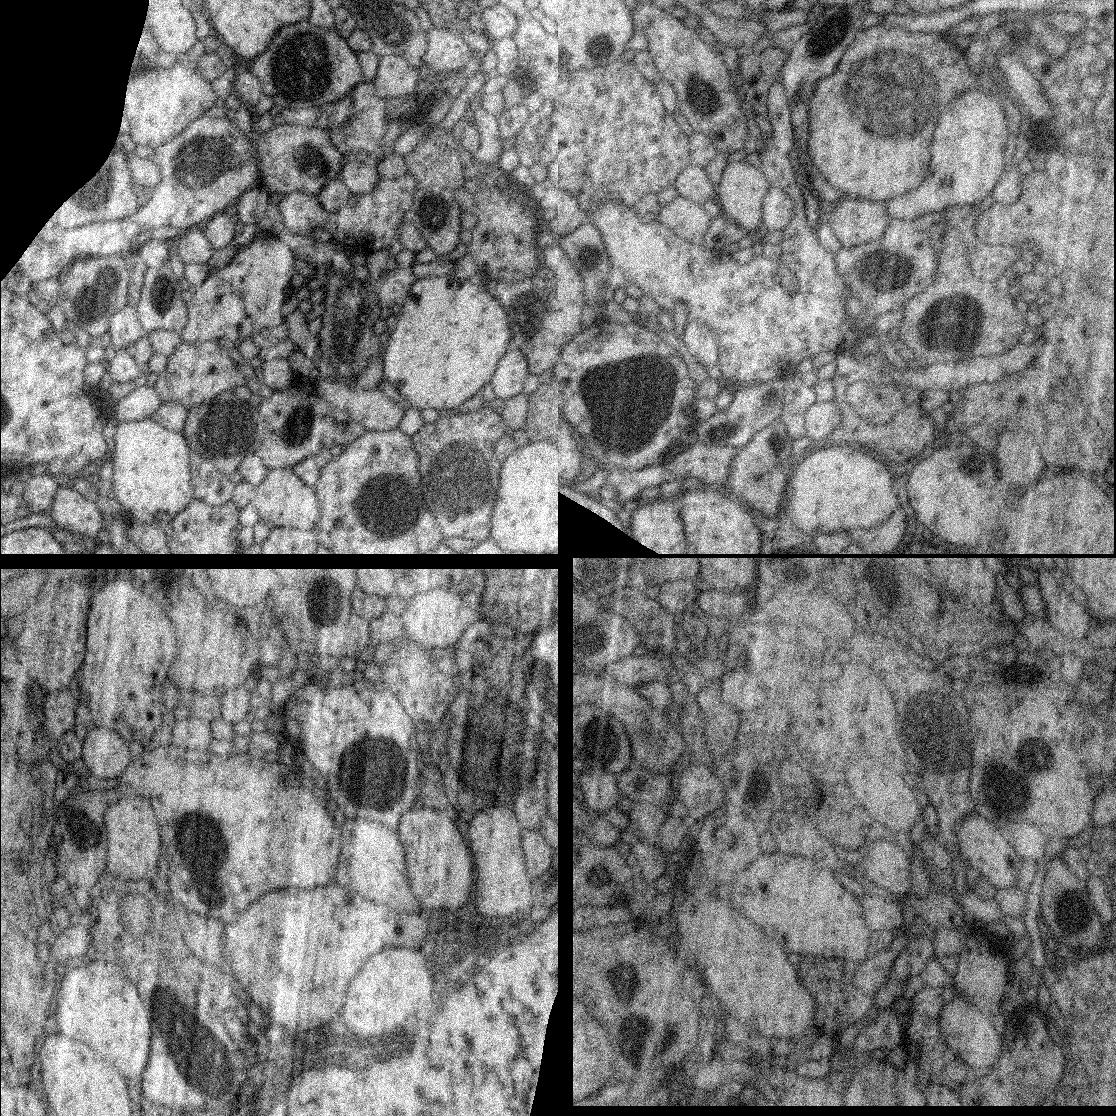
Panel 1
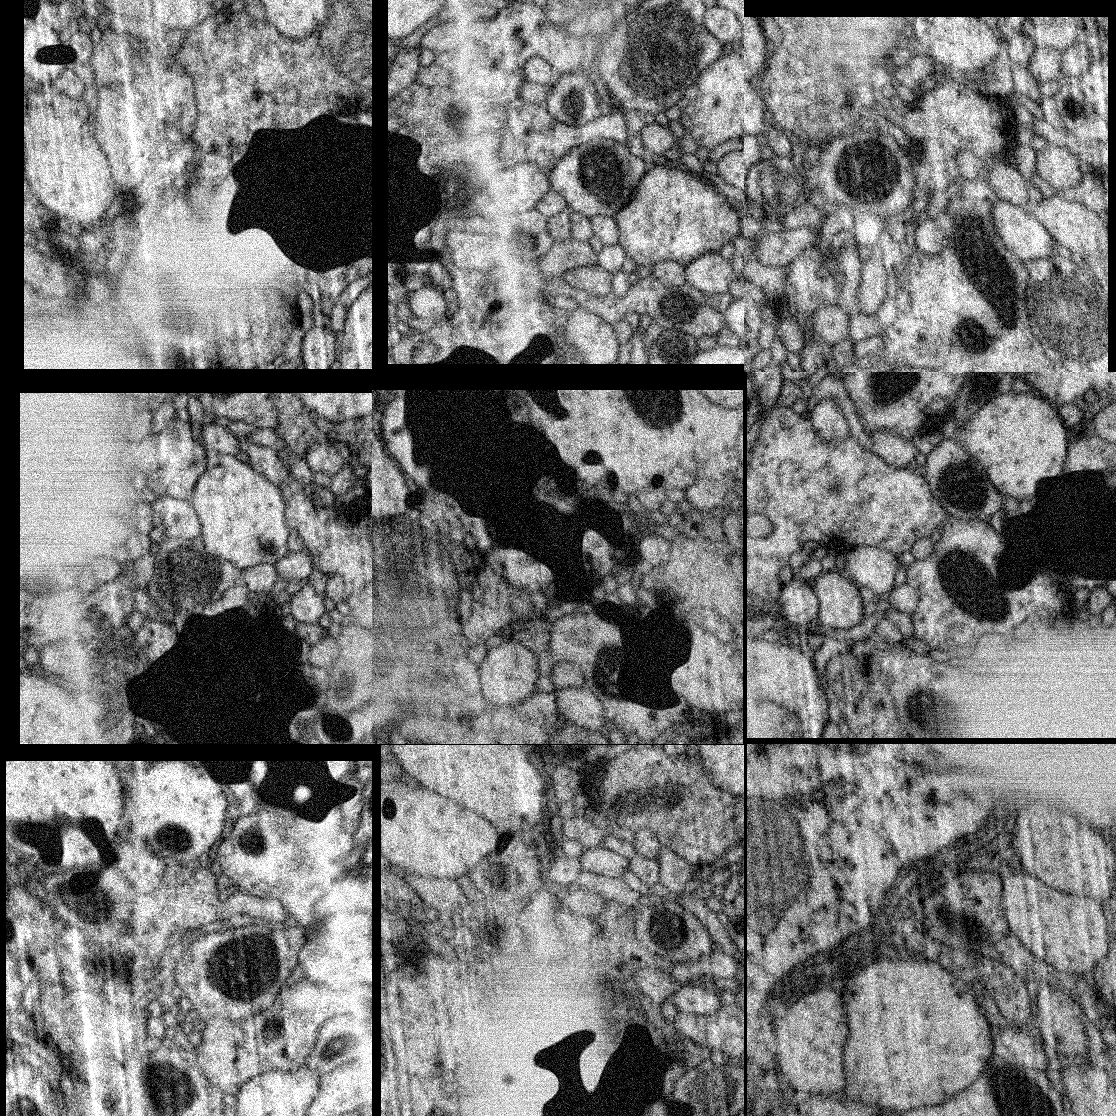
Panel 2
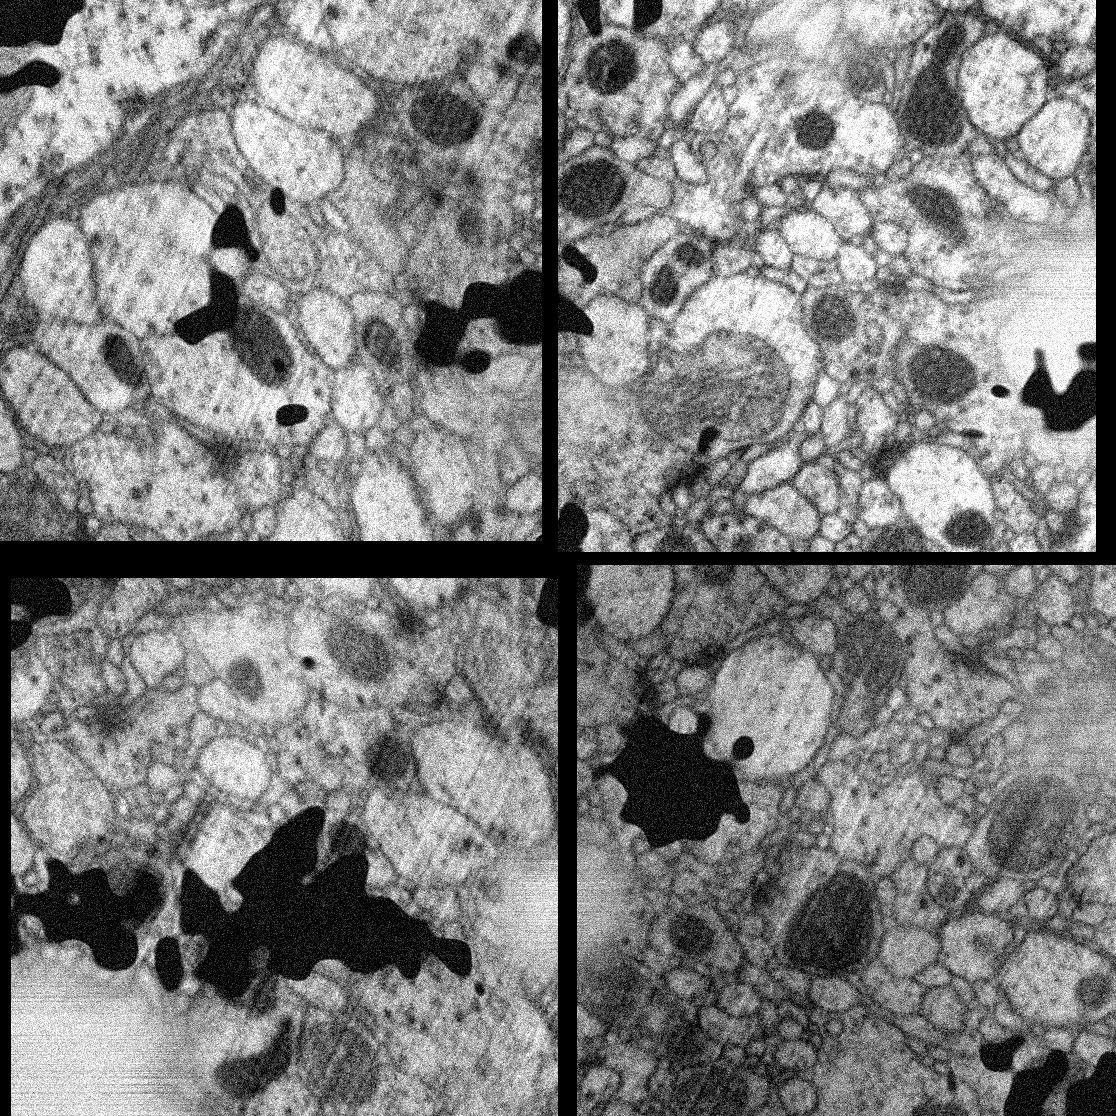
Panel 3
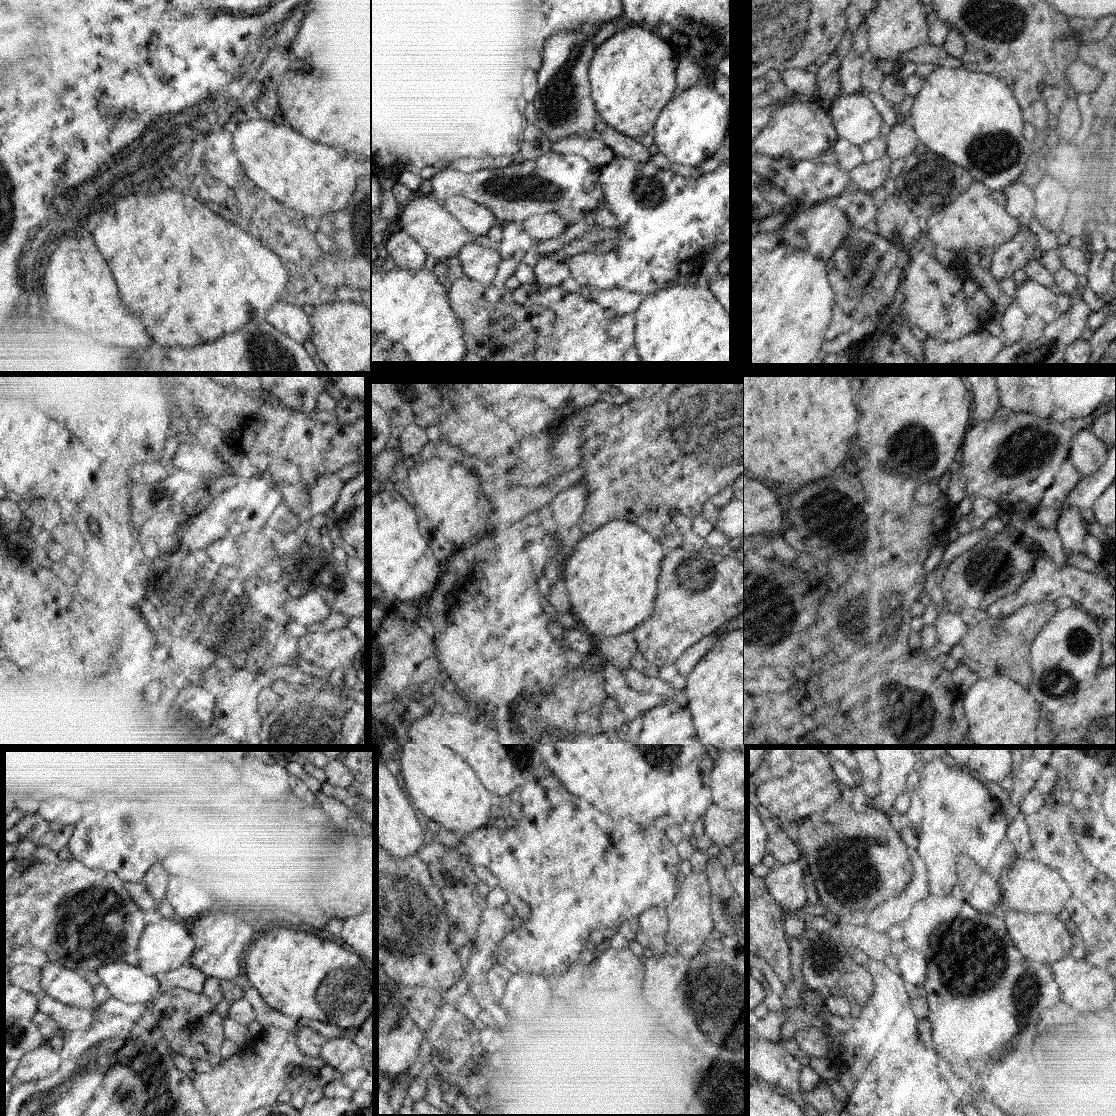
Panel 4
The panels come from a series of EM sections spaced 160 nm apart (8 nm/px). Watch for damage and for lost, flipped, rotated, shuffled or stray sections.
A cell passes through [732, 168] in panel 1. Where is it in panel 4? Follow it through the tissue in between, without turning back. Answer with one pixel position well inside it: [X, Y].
[443, 236]

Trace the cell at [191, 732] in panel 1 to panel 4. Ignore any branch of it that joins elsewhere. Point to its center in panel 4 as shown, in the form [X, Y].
[722, 827]

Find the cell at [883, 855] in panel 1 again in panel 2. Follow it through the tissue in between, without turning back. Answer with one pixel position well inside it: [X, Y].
[1059, 168]

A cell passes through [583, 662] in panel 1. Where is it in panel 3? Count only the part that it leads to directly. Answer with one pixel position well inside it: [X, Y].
[720, 1026]

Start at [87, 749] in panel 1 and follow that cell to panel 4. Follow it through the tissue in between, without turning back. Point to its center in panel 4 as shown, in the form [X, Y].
[738, 784]

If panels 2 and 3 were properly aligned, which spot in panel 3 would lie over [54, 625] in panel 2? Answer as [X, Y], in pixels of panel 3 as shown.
[789, 602]

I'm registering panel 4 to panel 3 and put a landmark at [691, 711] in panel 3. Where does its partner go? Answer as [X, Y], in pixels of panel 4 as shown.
[671, 717]

